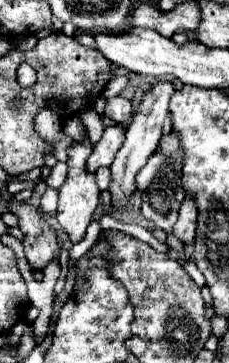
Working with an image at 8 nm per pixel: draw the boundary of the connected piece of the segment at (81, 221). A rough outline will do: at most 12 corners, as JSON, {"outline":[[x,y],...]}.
{"outline":[[90,142],[68,150],[56,218],[72,244],[86,236],[100,190],[86,170]]}

